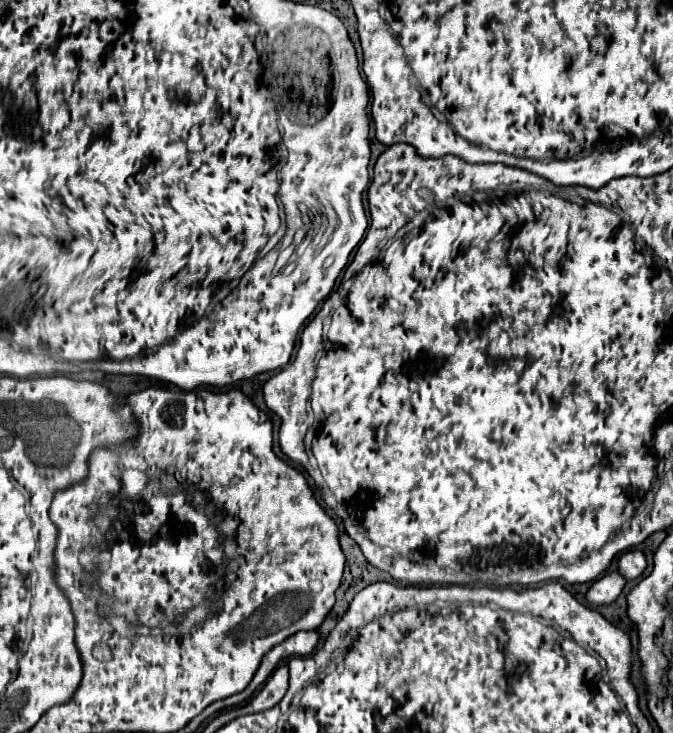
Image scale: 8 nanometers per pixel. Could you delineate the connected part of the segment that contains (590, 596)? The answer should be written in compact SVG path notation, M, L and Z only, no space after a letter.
M610 572L610 574L606 574L606 576L592 582L592 586L586 592L586 600L594 606L610 604L618 598L624 584L626 584L626 580L618 572Z

